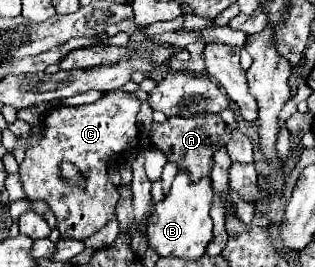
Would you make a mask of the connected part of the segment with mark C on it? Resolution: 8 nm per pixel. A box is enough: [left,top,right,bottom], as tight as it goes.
[19,92,139,240]

